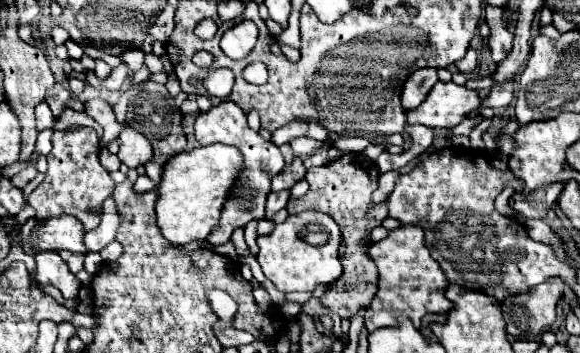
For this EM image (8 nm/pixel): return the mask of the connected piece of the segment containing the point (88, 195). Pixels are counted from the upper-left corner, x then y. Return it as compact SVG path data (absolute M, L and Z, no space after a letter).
M77 127L75 131L55 131L53 151L47 155L47 177L29 195L29 205L37 211L37 219L49 215L73 215L83 223L85 231L99 225L99 215L89 213L89 207L99 207L113 193L113 179L99 163L99 137L91 127Z

